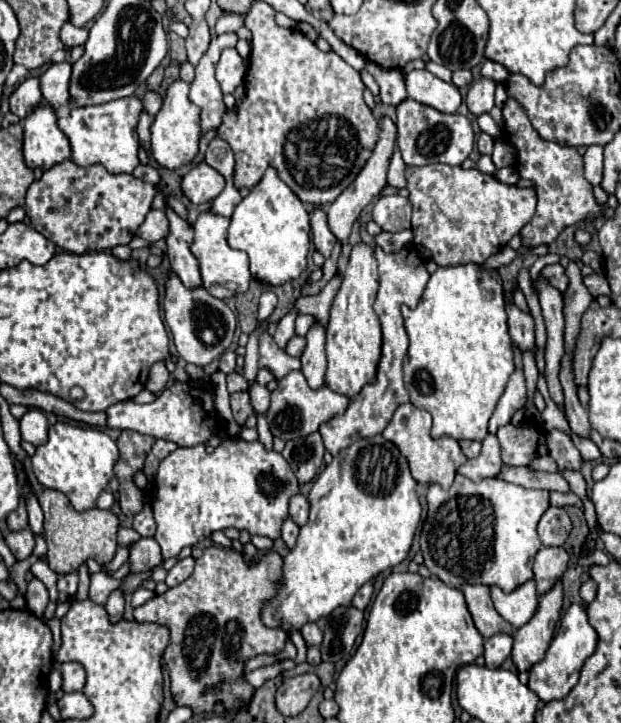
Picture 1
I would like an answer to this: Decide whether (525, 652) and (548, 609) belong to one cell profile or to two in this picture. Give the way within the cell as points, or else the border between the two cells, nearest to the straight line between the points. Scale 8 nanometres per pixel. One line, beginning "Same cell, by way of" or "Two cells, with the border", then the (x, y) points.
Same cell, by way of (538, 630)

